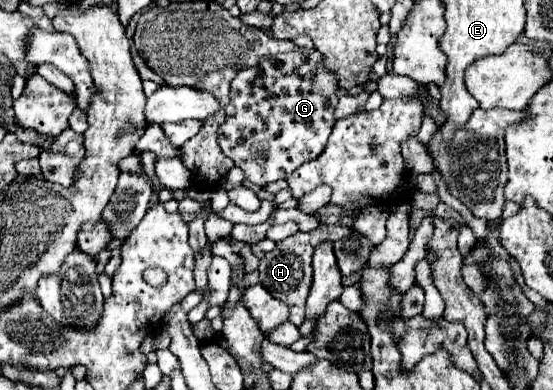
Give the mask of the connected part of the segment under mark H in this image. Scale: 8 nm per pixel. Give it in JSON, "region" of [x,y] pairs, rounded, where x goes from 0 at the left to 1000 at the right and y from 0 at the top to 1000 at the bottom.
{"region":[[[532,628],[524,638],[495,638],[481,649],[470,669],[470,731],[503,772],[517,777],[524,787],[524,828],[542,838],[550,828],[550,792],[553,792],[553,762],[564,731],[564,628]]]}

